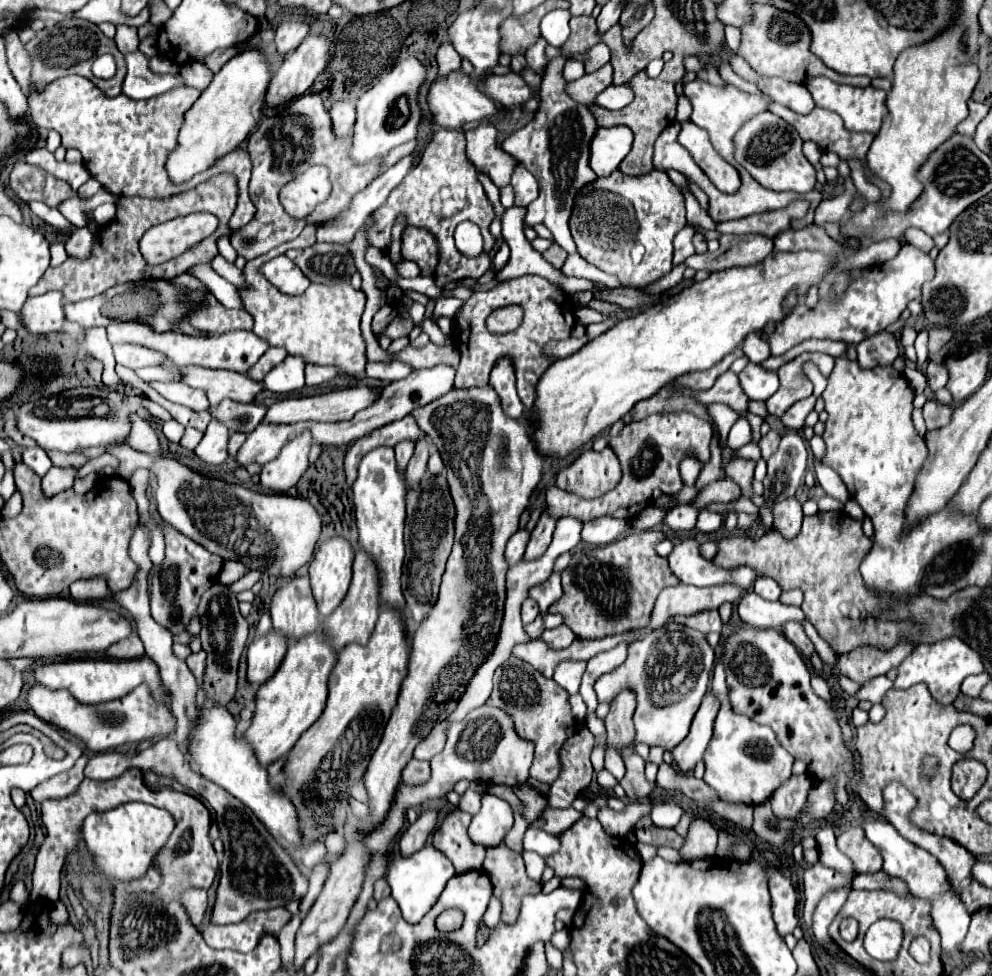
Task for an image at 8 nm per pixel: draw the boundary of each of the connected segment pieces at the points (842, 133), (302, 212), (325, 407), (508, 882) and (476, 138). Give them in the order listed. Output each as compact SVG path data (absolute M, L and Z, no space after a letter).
M770 102L770 104L768 104L768 110L770 110L772 114L776 114L776 116L784 118L788 124L792 124L792 126L798 130L798 134L800 134L802 140L812 140L812 142L816 142L822 150L836 152L836 154L840 156L840 160L846 160L846 162L848 162L848 160L860 160L860 162L866 166L866 152L868 152L868 148L870 148L870 144L872 144L872 140L874 140L874 134L868 134L868 132L850 132L850 130L844 128L840 116L836 116L832 110L824 110L824 108L818 108L818 106L816 106L810 114L806 114L806 116L796 114L796 112L792 112L792 110L788 110L786 106L776 104L776 102Z
M312 166L280 190L280 202L292 217L306 218L314 210L314 204L324 202L328 194L328 170L324 166Z
M352 386L352 388L338 388L328 394L308 396L308 398L284 398L280 402L274 402L268 406L268 412L264 416L264 424L294 424L300 420L316 420L316 422L342 422L352 418L356 412L370 406L378 394L368 386Z
M500 844L488 848L484 860L484 872L494 882L494 896L502 904L502 922L512 924L518 918L520 902L528 894L540 894L540 884L526 876L522 854Z
M482 124L466 134L466 156L476 168L484 170L498 188L510 184L510 176L516 168L516 160L496 146L496 126Z

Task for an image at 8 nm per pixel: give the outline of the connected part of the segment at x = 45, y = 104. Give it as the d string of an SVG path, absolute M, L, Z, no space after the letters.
M16 32L4 34L6 40L6 54L8 66L14 78L22 84L24 94L28 96L32 122L40 130L56 130L62 136L64 148L76 148L82 154L84 166L94 180L102 184L114 196L140 196L150 200L164 200L174 194L186 192L196 188L196 184L212 178L216 174L232 174L238 186L238 202L232 214L232 230L246 226L254 218L254 206L248 196L248 182L250 182L250 156L244 146L238 146L232 154L220 158L210 170L198 174L196 178L176 186L168 182L168 174L164 170L164 162L168 154L176 148L176 138L184 122L184 112L200 98L200 90L190 86L176 86L160 96L152 96L150 100L132 100L124 94L116 98L106 98L88 78L84 76L64 76L44 92L34 94L28 90L30 78L30 58L24 50Z

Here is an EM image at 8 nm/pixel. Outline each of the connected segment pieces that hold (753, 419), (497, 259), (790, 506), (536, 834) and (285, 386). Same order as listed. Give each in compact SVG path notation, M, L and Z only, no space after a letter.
M750 412L743 415L743 417L745 417L751 425L753 431L752 443L758 443L761 438L760 427L764 421L763 418L760 418Z
M503 241L502 246L495 254L492 260L492 267L495 271L501 270L508 262L510 256L510 249L505 241Z
M788 498L784 502L778 502L772 506L774 524L772 528L780 532L786 540L792 540L800 532L802 524L802 504L796 498Z
M530 826L524 836L524 850L534 850L542 858L548 858L558 850L558 838L536 826Z
M286 356L276 368L272 368L266 374L262 384L270 392L278 392L278 394L300 390L300 388L304 388L304 366L306 366L306 362L302 358Z

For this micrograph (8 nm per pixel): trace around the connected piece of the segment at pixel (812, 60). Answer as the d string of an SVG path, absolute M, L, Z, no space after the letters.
M752 4L754 6L754 20L748 26L742 26L742 40L736 50L738 56L742 56L758 74L762 76L778 76L786 82L806 84L810 78L816 76L828 76L830 80L838 84L852 84L852 86L868 86L870 78L866 76L844 76L828 66L824 66L812 52L810 52L810 34L808 28L800 22L800 18L776 10L768 4Z

